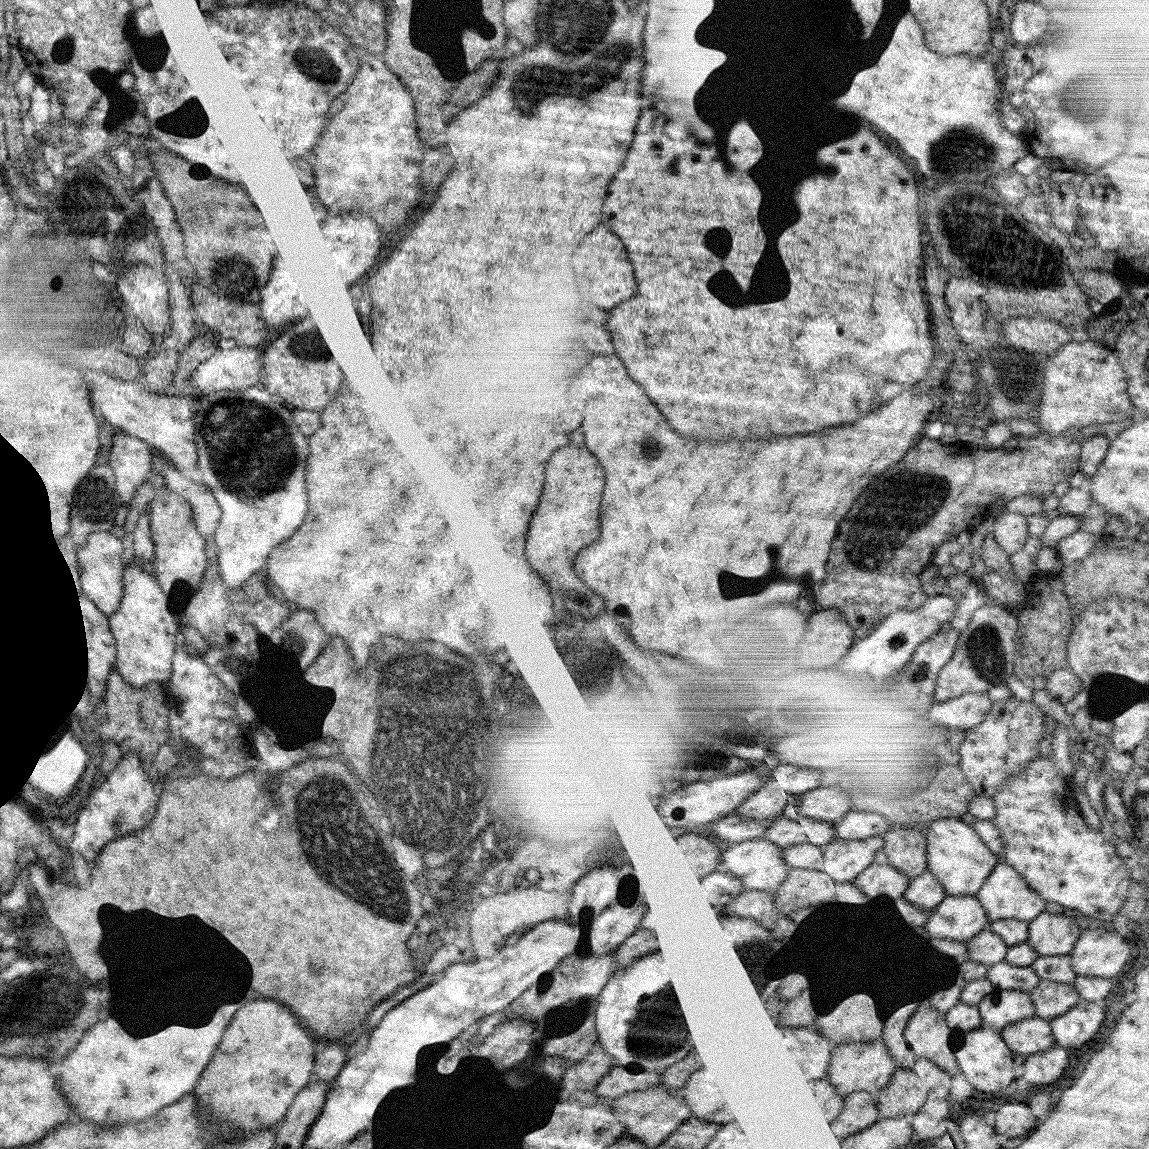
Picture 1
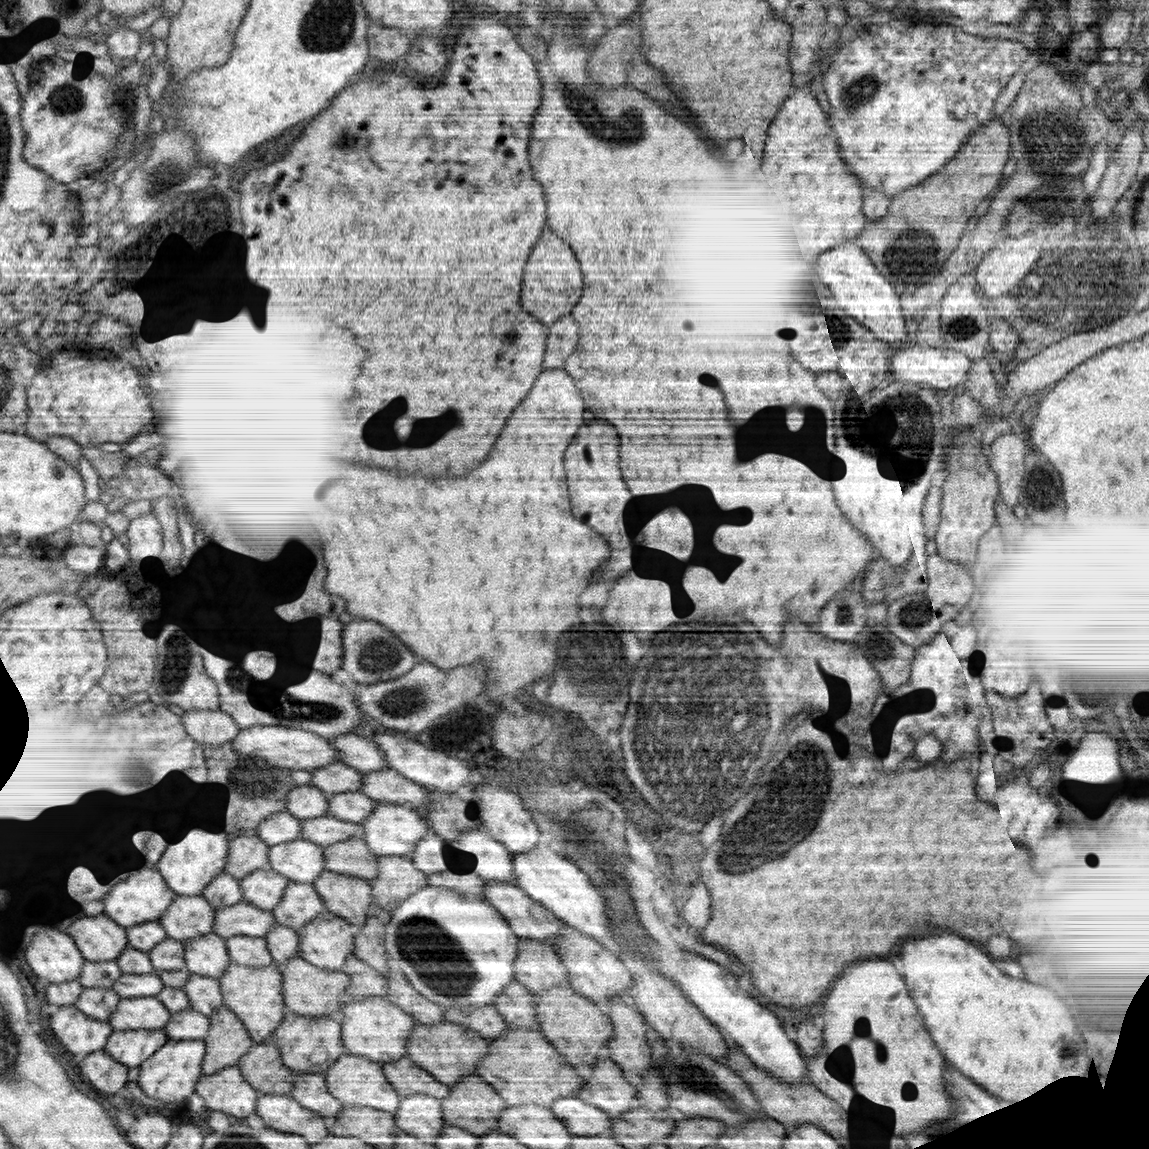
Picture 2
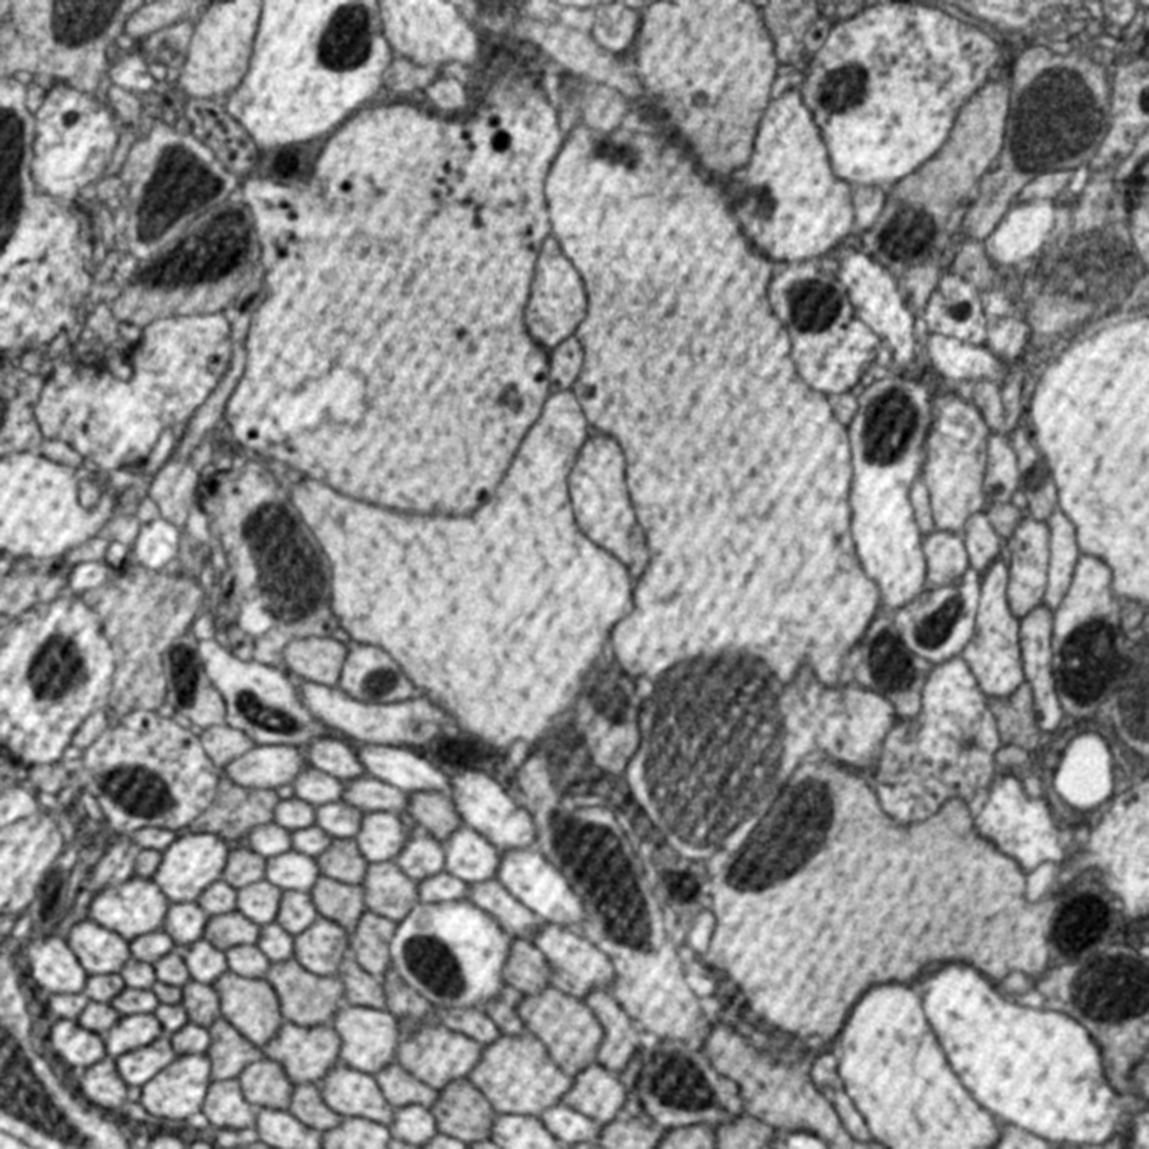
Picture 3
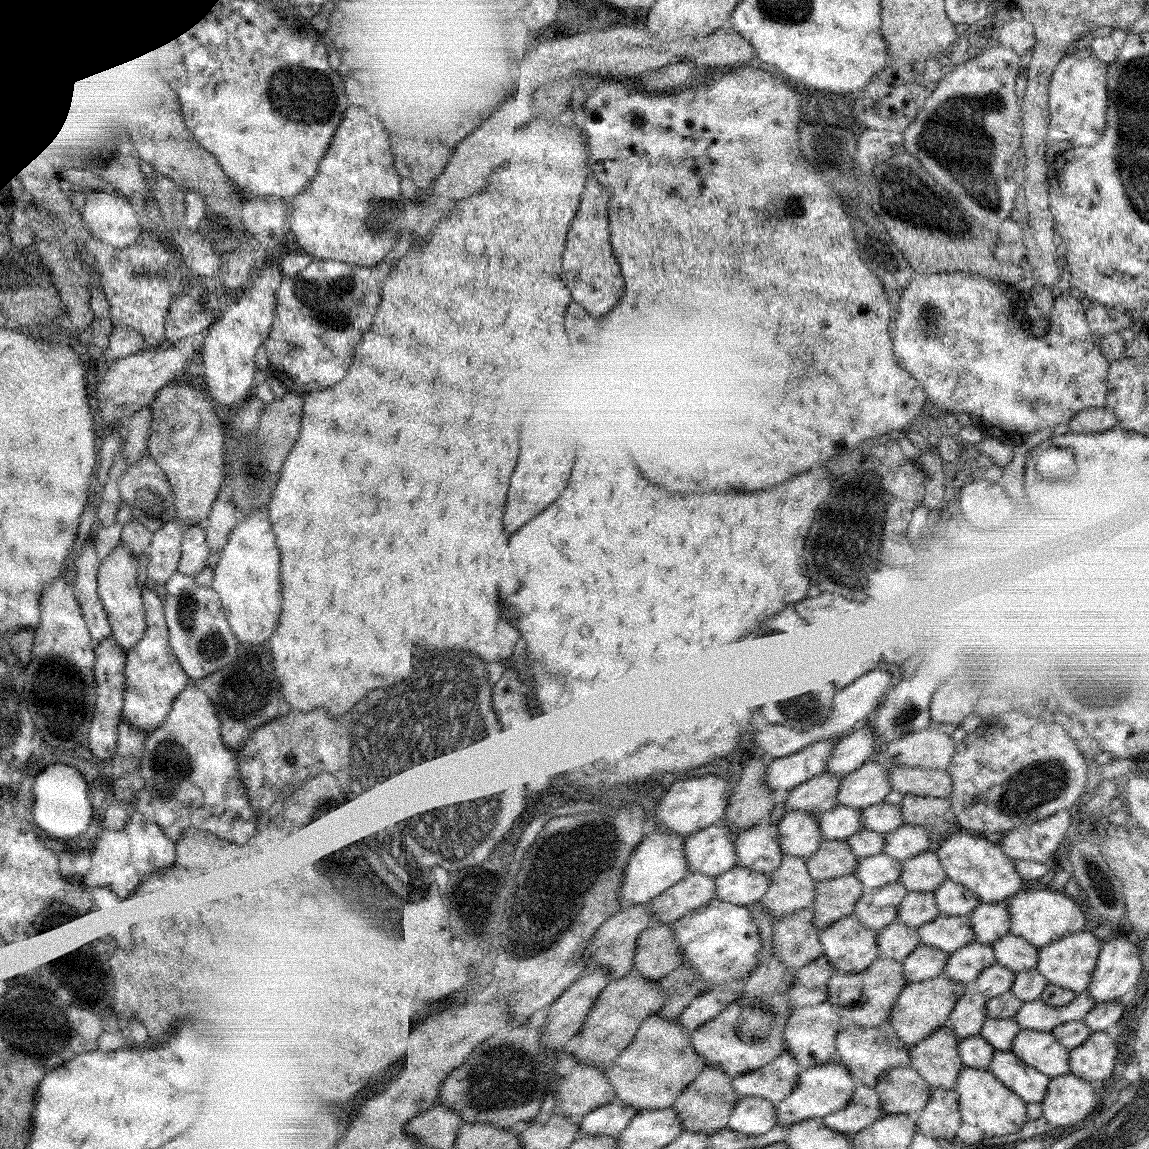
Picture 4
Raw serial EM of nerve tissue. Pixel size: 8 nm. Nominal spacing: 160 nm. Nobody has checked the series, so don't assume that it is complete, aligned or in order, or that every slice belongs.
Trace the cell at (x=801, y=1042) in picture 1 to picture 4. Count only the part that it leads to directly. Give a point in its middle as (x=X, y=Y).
(x=810, y=1035)

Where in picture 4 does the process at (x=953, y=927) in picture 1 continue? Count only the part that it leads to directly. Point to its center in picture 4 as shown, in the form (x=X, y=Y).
(x=991, y=920)

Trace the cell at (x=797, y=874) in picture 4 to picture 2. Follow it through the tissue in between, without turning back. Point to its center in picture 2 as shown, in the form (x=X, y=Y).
(x=396, y=879)

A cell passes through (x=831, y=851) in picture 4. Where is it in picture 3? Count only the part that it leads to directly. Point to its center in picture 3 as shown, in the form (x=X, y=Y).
(x=340, y=861)

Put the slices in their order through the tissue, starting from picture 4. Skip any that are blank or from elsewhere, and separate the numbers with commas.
4, 3, 2, 1

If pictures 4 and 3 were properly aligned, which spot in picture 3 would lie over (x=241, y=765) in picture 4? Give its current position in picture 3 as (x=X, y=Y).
(x=903, y=753)

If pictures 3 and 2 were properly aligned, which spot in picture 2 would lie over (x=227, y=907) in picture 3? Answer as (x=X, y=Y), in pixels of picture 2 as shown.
(x=220, y=890)

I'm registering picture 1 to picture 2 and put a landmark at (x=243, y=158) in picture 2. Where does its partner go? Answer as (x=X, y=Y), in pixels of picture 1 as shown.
(x=909, y=150)

